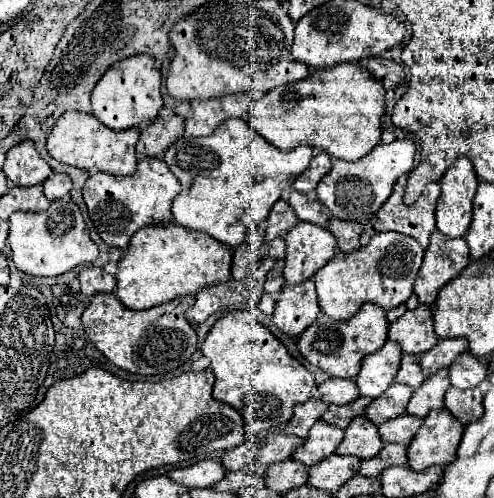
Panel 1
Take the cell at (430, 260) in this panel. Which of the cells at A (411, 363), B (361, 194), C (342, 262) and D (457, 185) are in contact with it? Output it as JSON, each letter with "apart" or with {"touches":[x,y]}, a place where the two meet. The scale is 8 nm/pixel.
{"A":"apart","B":"apart","C":{"touches":[418,272]},"D":{"touches":[447,235]}}

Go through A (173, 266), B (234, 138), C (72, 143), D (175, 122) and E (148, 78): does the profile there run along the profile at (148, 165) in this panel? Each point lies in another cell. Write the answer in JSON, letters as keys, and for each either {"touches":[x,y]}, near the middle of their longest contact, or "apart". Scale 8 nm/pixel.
{"A":{"touches":[145,227]},"B":{"touches":[178,181]},"C":{"touches":[117,175]},"D":{"touches":[150,157]},"E":"apart"}

